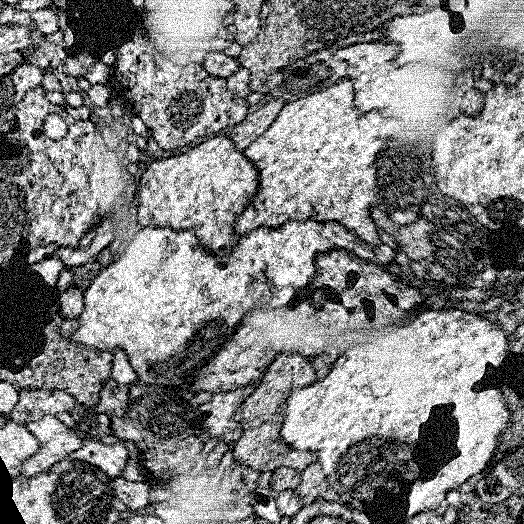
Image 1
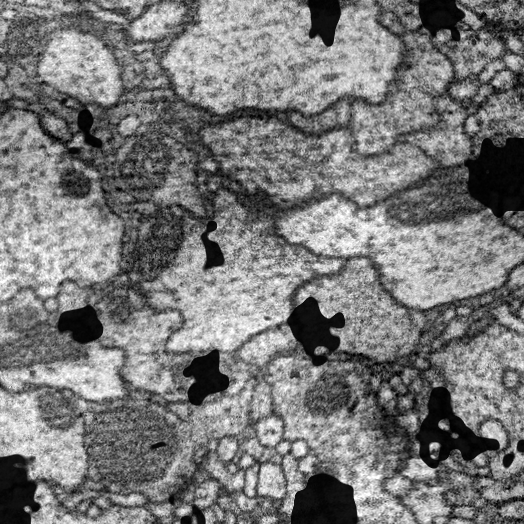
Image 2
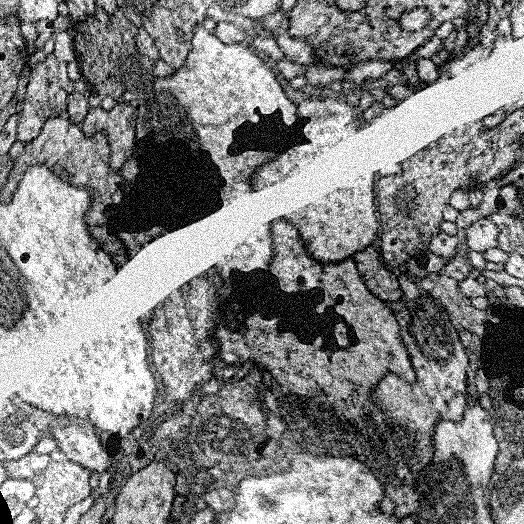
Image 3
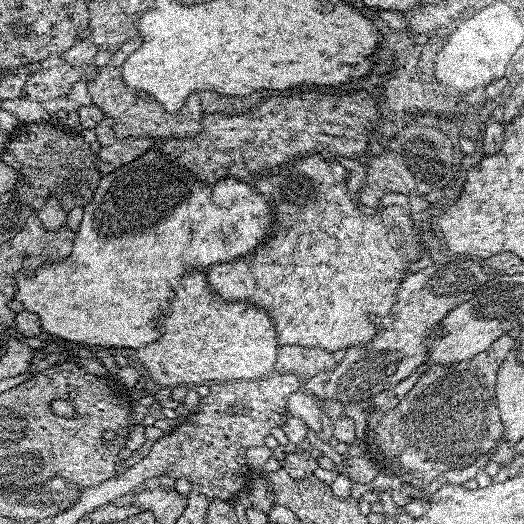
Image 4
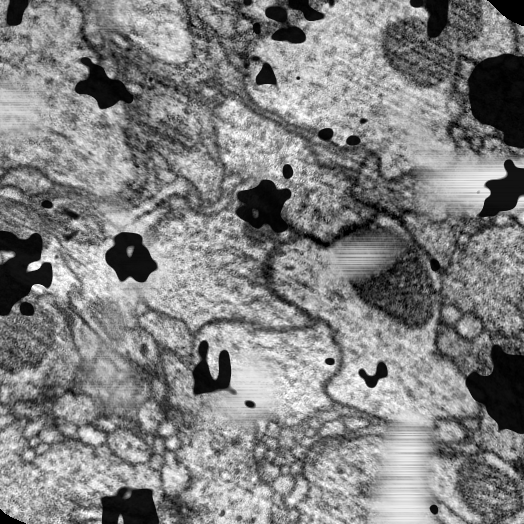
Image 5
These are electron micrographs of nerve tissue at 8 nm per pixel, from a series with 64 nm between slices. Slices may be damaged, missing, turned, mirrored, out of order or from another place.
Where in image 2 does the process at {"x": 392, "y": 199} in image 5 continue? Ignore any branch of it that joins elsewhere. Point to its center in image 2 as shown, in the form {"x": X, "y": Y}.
{"x": 428, "y": 72}

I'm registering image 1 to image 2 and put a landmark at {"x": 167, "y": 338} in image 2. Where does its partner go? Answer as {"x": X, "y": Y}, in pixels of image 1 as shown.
{"x": 354, "y": 95}

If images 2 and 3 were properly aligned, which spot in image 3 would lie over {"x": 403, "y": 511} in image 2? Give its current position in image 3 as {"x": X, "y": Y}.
{"x": 514, "y": 118}

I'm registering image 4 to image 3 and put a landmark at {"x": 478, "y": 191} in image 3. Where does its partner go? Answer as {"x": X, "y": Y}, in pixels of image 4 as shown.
{"x": 257, "y": 472}

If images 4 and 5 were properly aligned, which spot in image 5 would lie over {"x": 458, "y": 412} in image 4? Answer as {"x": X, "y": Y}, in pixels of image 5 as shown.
{"x": 11, "y": 320}

